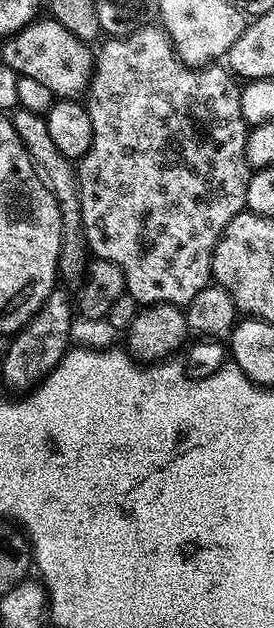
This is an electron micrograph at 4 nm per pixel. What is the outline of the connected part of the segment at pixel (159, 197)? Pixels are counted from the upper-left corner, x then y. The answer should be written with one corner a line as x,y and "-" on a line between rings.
156,24
145,25
125,38
109,37
105,42
105,46
98,50
90,89
86,94
90,124
94,124
94,140
78,162
84,238
88,241
89,251
95,257
110,260
122,268
125,291
141,307
170,304
184,308
190,300
194,300
194,296
198,296
198,292
202,292
202,288
210,285
214,248
226,224
230,224
234,216
245,213
246,210
246,188
250,177
250,167
246,160
246,136
250,127
242,116
240,86
237,79
223,65
213,64
203,68
187,66
176,55
167,32

